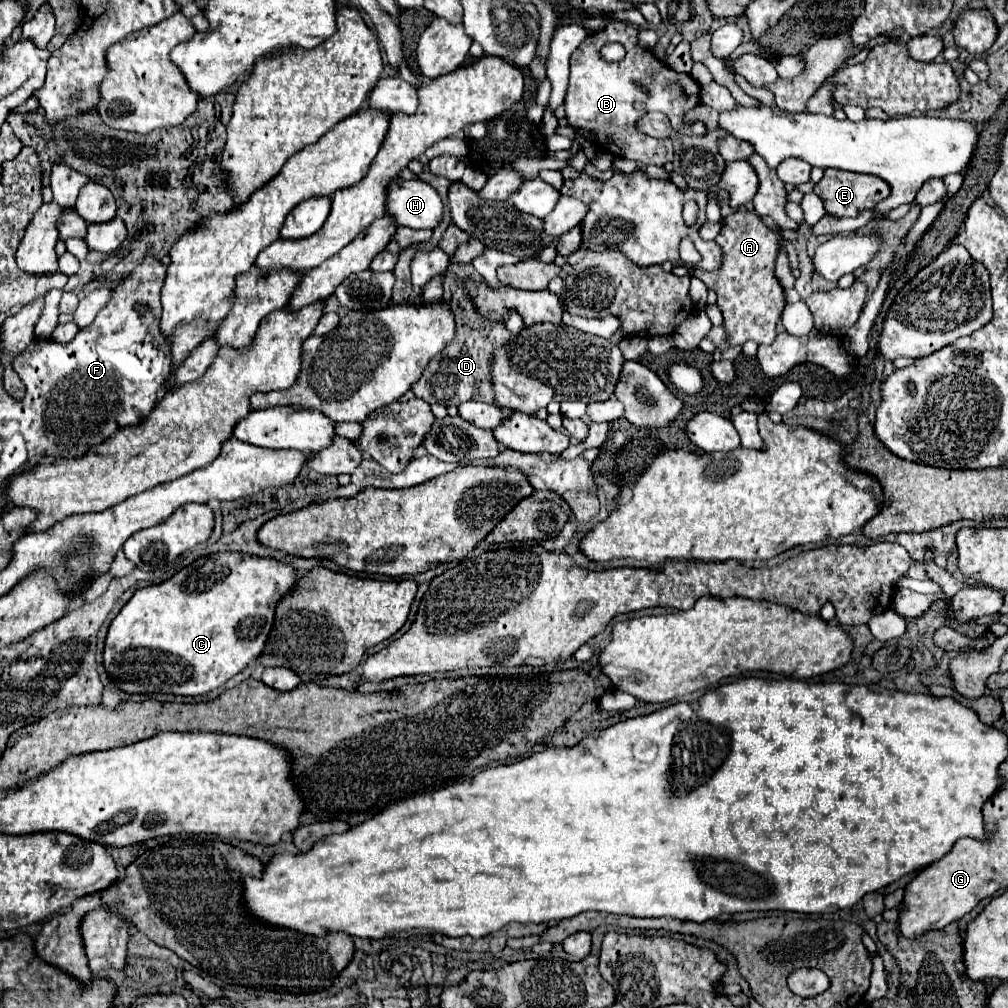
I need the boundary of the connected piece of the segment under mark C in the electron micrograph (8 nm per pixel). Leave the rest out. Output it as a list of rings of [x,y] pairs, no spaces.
[[[218,552],[198,558],[162,584],[136,590],[108,628],[104,646],[108,678],[126,694],[170,692],[176,696],[198,696],[216,690],[262,654],[274,620],[274,602],[294,586],[294,578],[294,568],[272,558]]]

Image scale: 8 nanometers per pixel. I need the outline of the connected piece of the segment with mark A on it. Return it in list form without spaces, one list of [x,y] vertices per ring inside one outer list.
[[[756,212],[728,214],[724,218],[722,232],[716,242],[724,250],[724,262],[716,272],[704,272],[700,268],[694,270],[694,276],[700,278],[706,288],[714,290],[718,300],[718,308],[724,316],[726,342],[730,346],[742,346],[746,340],[754,340],[756,344],[770,344],[776,338],[776,322],[786,306],[784,288],[780,286],[774,264],[780,250],[780,234],[772,232],[764,226],[762,218]]]

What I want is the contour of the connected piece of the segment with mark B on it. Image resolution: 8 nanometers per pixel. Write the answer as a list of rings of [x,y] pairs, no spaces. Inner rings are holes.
[[[610,22],[604,30],[596,32],[596,34],[588,34],[584,38],[584,42],[578,46],[578,50],[572,54],[570,58],[570,86],[568,86],[568,94],[564,98],[564,106],[566,106],[566,118],[570,120],[570,126],[576,130],[588,130],[594,134],[596,138],[596,146],[600,146],[606,152],[612,152],[614,156],[620,158],[628,158],[634,160],[638,164],[656,164],[656,166],[664,166],[666,162],[672,160],[674,156],[674,148],[672,148],[672,140],[670,138],[652,138],[642,134],[636,128],[636,122],[652,110],[664,112],[670,118],[670,124],[674,130],[678,132],[688,132],[688,134],[704,134],[706,126],[702,122],[692,122],[686,124],[684,116],[688,110],[692,110],[694,106],[698,106],[700,102],[700,84],[690,76],[690,74],[678,74],[672,68],[668,68],[664,62],[660,62],[650,50],[640,48],[638,46],[638,28],[634,28],[632,24],[626,22]],[[606,42],[620,42],[626,48],[626,58],[622,62],[606,62],[600,58],[600,48]],[[638,84],[646,84],[648,88],[642,90]],[[658,144],[664,144],[664,152],[658,152]]]

